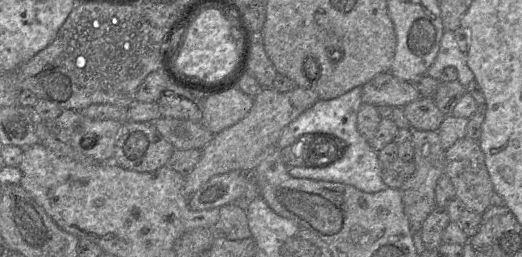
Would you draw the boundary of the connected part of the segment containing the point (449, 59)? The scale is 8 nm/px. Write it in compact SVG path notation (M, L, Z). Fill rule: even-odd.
M447 30L442 35L438 55L426 75L439 80L444 69L450 66L456 68L457 80L464 87L474 80L474 74L467 64L467 55L459 49L454 32Z

